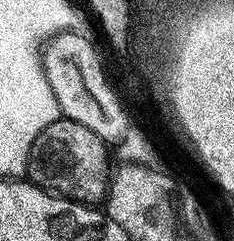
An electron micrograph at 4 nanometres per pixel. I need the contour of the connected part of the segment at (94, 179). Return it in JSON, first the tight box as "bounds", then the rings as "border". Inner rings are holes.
{"bounds":[27,115,110,206],"border":[[[61,115],[34,139],[28,156],[27,180],[70,201],[99,206],[99,201],[101,204],[107,198],[110,184],[108,149],[106,142],[94,135],[90,127],[82,127],[82,123],[74,123]]]}

